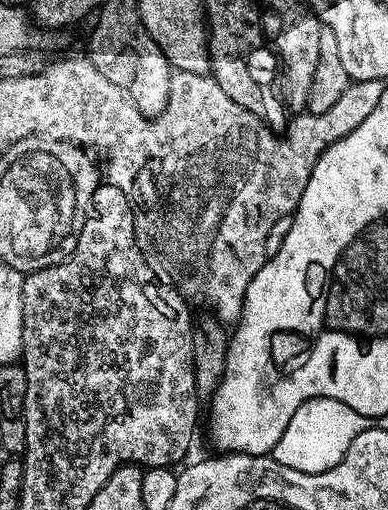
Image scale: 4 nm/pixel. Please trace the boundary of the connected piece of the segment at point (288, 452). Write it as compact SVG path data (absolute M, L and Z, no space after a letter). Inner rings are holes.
M314 398L298 410L294 410L294 418L290 418L290 426L278 438L271 456L282 466L294 466L294 470L303 472L321 472L330 470L330 466L338 466L350 450L350 442L358 438L358 434L366 427L365 417L358 415L350 406L338 402L334 398Z

